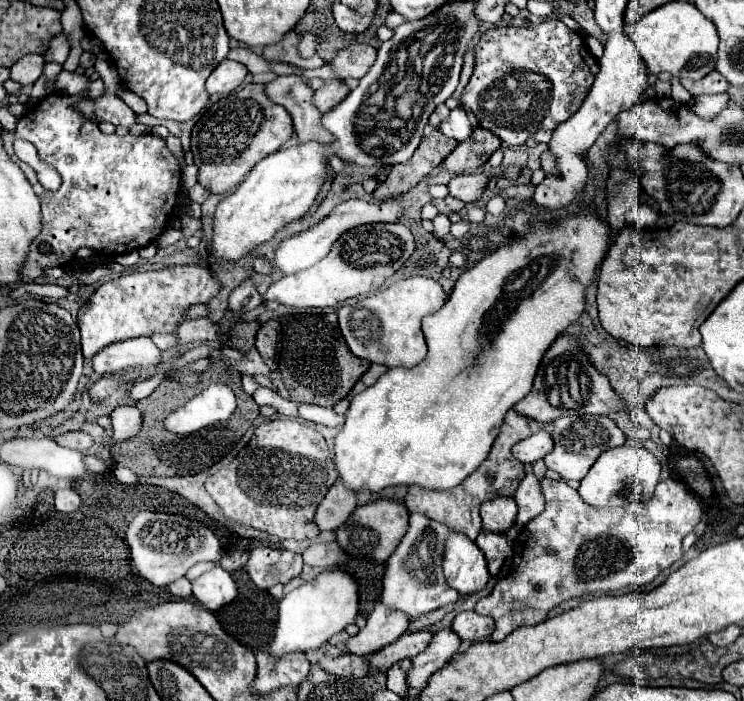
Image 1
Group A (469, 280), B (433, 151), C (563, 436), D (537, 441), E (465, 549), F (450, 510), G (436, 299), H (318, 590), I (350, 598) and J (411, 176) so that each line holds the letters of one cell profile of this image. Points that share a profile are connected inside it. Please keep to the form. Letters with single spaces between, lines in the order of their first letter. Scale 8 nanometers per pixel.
A
B J
C
D
E
F
G
H I

